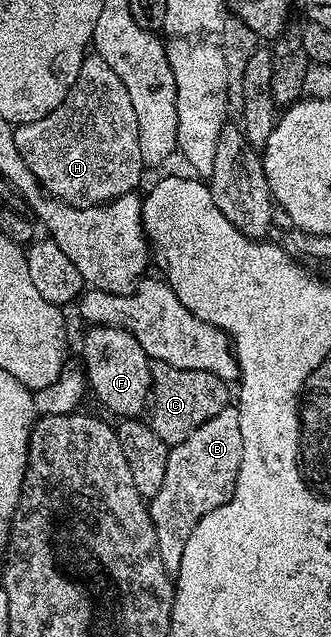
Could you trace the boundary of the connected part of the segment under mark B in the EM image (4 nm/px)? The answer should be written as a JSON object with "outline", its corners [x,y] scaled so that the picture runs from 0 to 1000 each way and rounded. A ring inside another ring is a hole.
{"outline":[[[689,637],[668,650],[644,650],[644,656],[595,669],[553,697],[532,697],[508,708],[498,757],[486,757],[486,769],[450,785],[462,832],[474,832],[474,863],[505,898],[541,896],[547,870],[559,870],[559,851],[571,851],[583,826],[595,826],[619,807],[692,788],[716,763],[731,717],[728,662],[710,637]]]}

